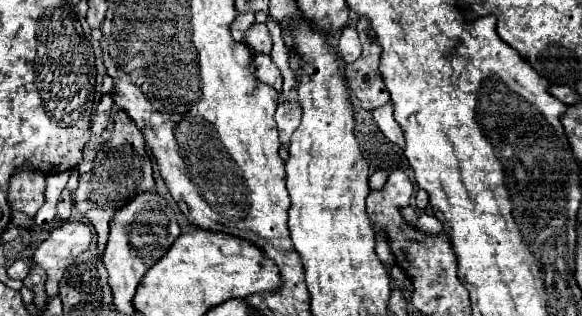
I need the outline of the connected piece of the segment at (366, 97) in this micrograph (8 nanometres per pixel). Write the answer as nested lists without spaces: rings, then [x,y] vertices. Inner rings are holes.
[[[360,18],[356,24],[360,42],[362,42],[362,56],[346,66],[346,84],[360,100],[362,108],[372,112],[378,106],[390,102],[388,88],[380,76],[378,62],[380,62],[380,48],[374,40],[374,30],[370,28],[366,18]]]

